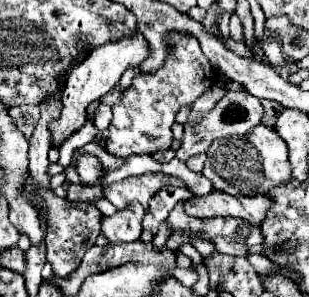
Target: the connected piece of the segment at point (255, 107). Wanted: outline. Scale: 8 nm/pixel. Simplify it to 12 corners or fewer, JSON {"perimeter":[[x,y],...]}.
{"perimeter":[[248,90],[228,92],[210,112],[190,112],[176,158],[262,124]]}

